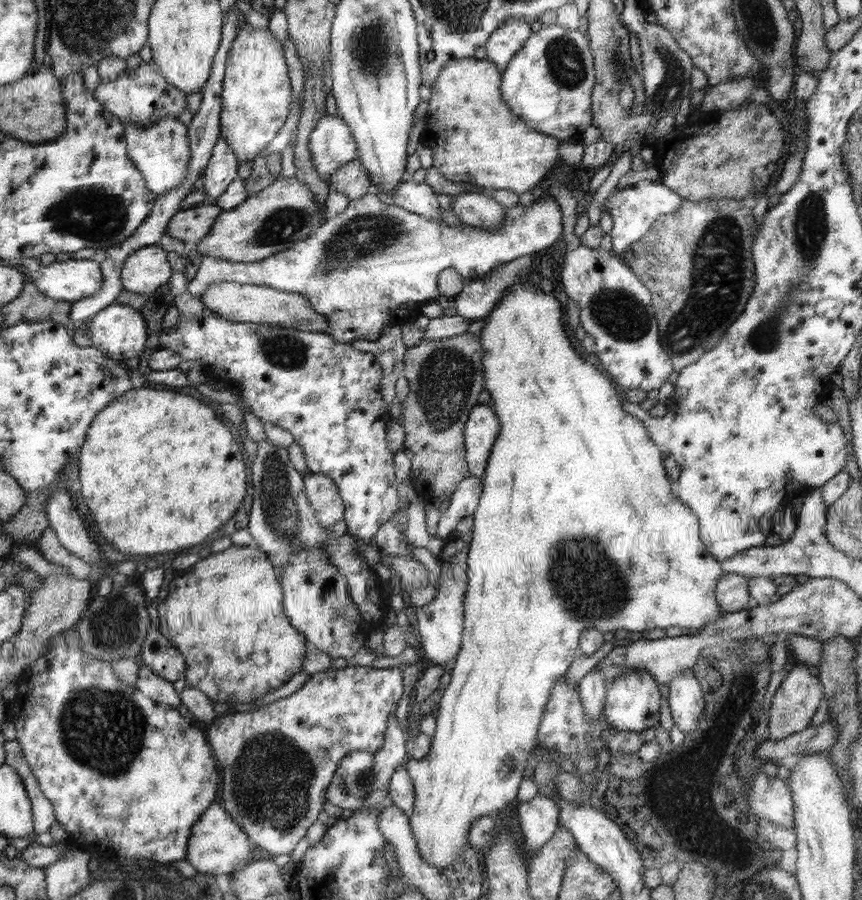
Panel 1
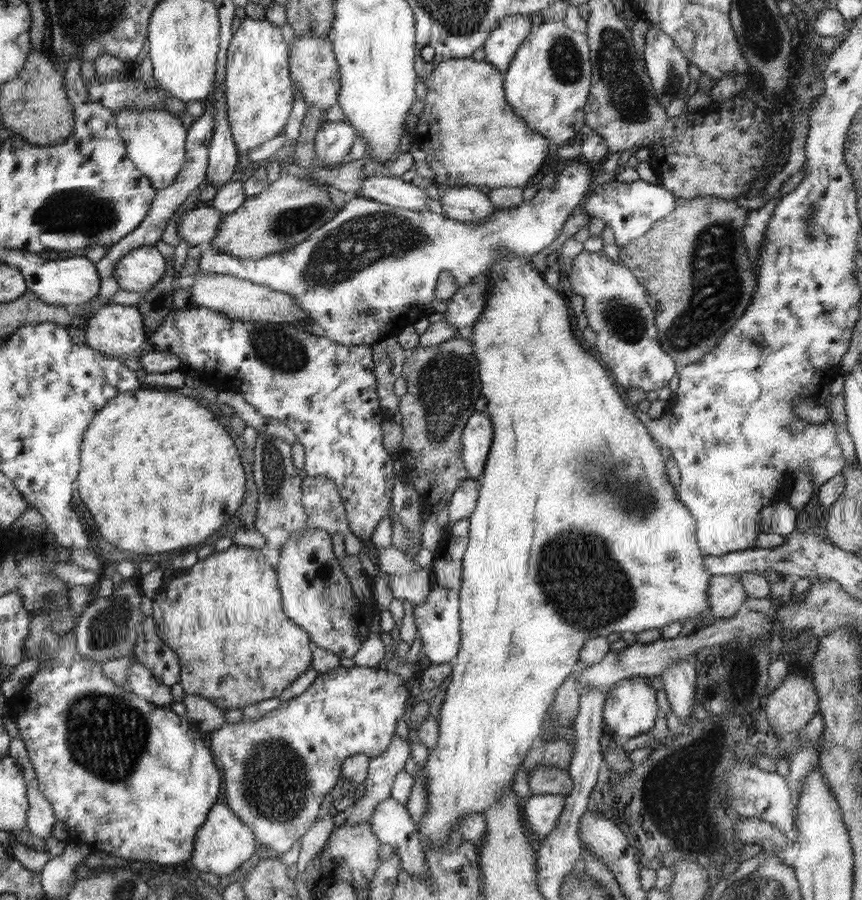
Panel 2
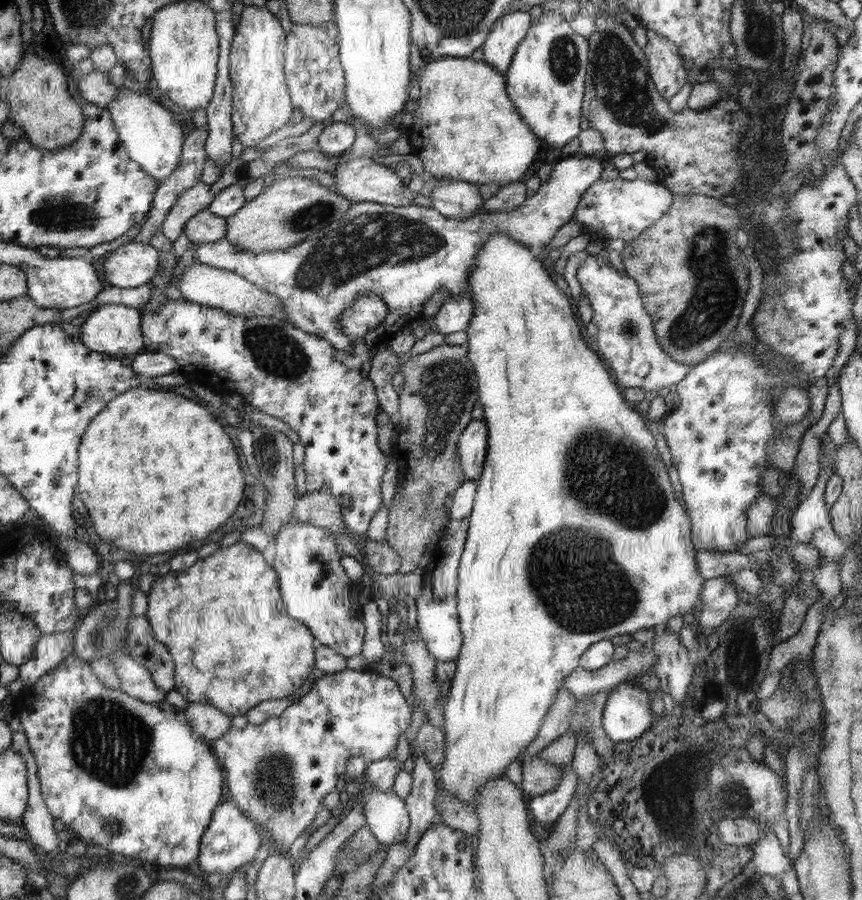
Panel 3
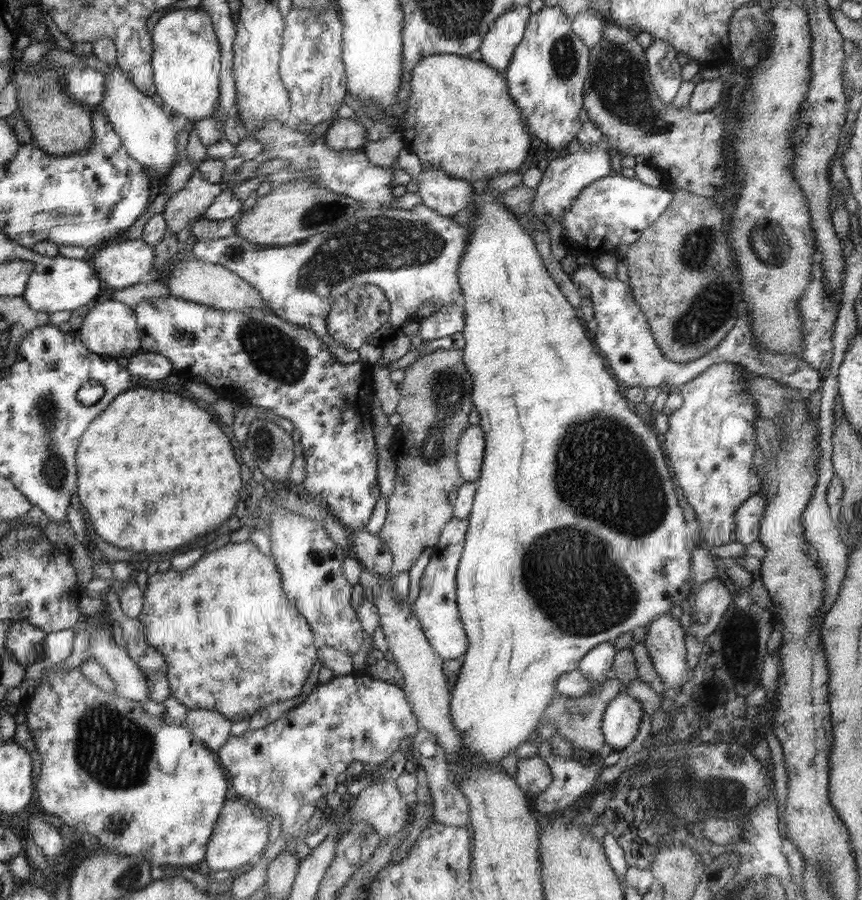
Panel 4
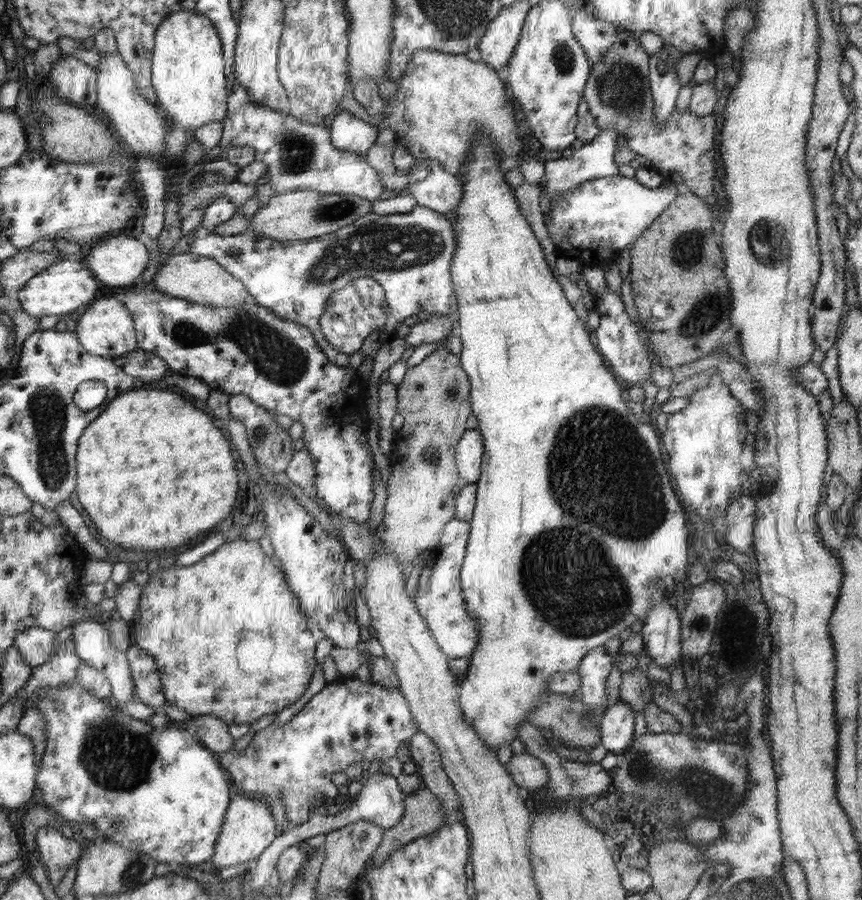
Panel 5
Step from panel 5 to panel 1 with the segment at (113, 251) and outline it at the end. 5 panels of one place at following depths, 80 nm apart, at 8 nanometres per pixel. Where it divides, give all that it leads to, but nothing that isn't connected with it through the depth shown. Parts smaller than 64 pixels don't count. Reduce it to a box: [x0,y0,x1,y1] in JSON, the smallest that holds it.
[120,244,172,295]

